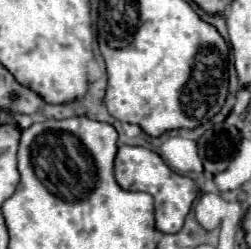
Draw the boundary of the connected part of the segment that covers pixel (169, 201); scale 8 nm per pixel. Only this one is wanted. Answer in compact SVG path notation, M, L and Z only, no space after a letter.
M120 144L118 146L118 154L116 154L116 162L114 162L114 174L116 174L116 182L124 188L124 190L142 190L154 196L154 208L156 208L156 228L160 232L178 232L192 208L192 202L198 196L198 188L196 182L188 176L176 174L174 170L170 170L164 160L142 146L126 146Z

